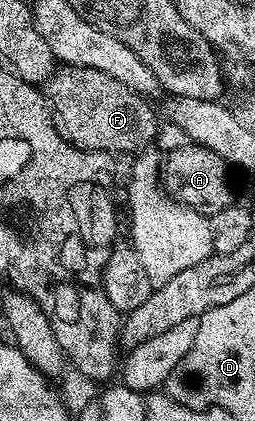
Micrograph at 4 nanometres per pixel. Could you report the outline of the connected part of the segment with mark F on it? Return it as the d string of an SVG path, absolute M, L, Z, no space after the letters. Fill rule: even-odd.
M60 65L45 83L45 97L67 141L84 152L104 150L131 156L154 143L155 114L150 101L97 68Z

